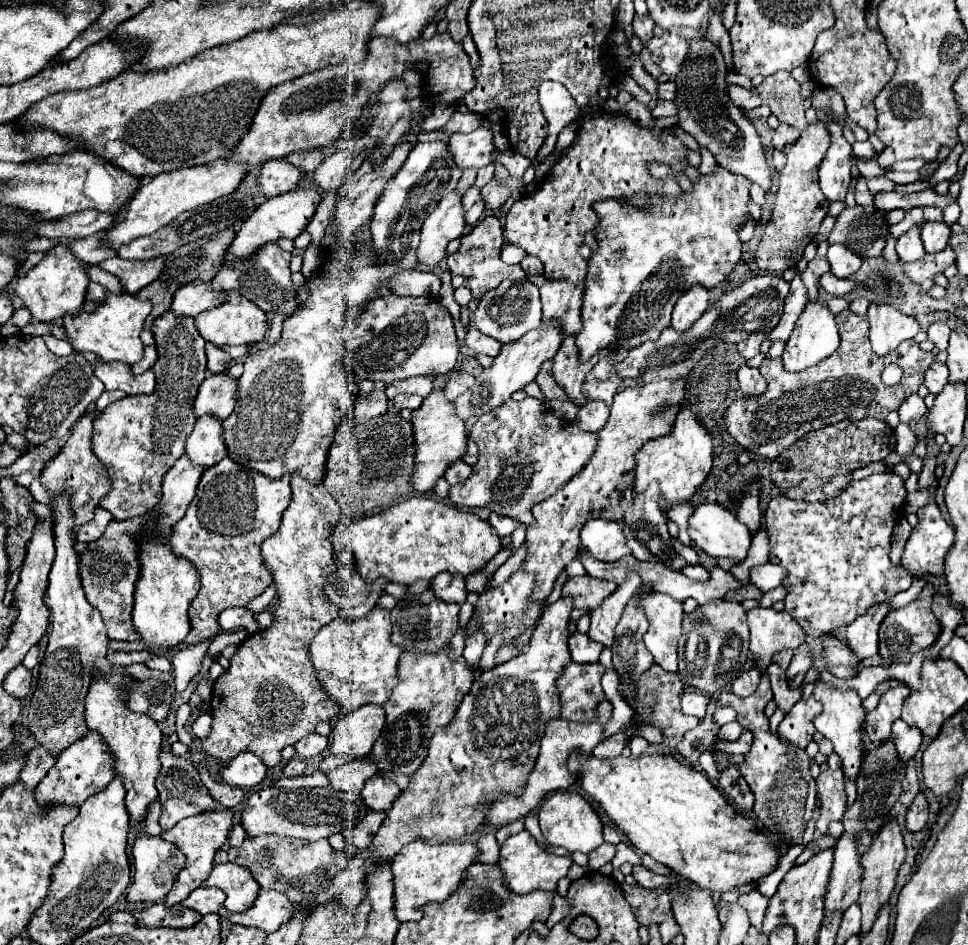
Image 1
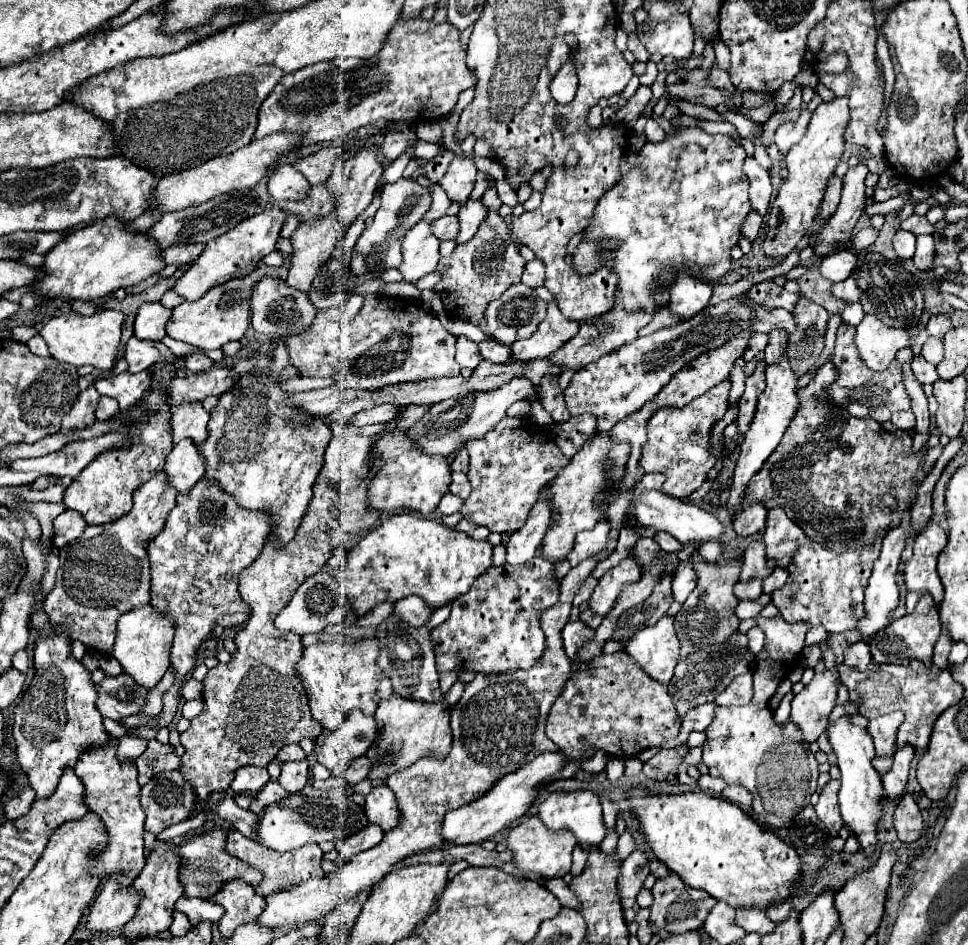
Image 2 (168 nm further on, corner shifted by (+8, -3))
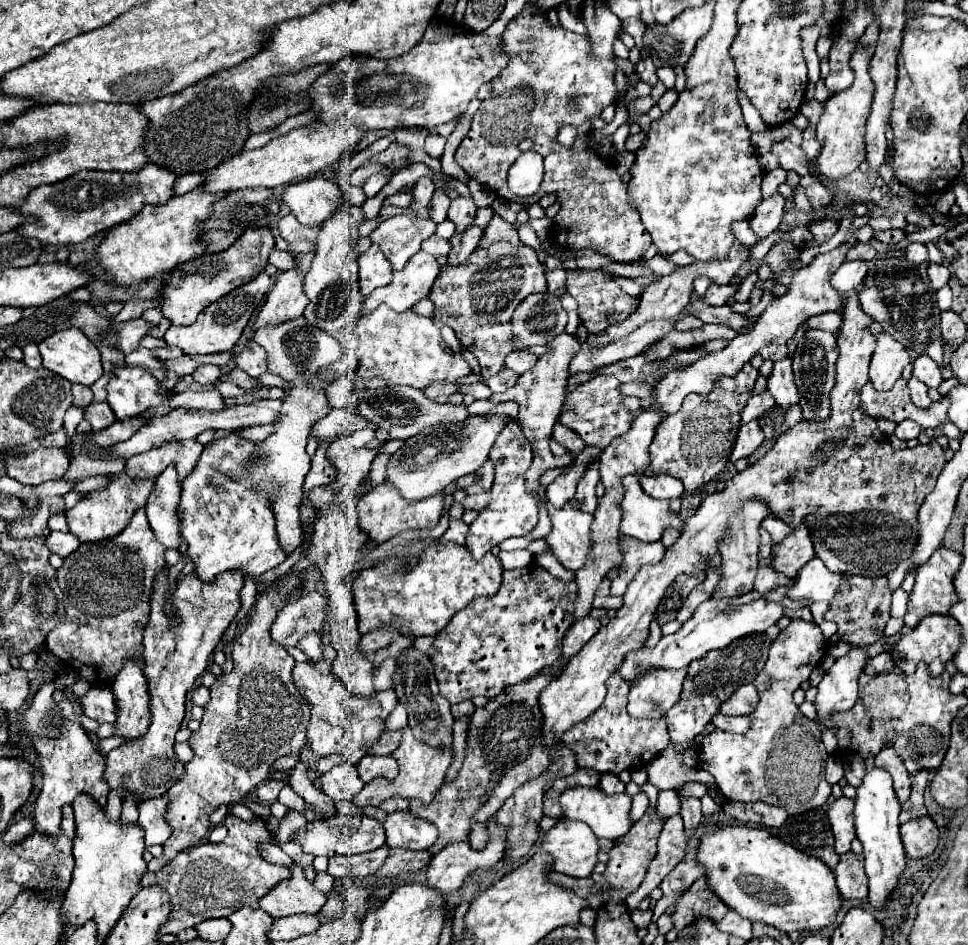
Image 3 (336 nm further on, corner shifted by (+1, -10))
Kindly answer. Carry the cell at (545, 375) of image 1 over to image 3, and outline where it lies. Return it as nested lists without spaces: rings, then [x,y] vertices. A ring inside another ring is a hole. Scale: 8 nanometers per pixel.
[[[556,423],[556,425],[554,425],[552,437],[554,437],[562,447],[566,447],[566,449],[570,449],[570,451],[574,451],[574,453],[580,453],[580,451],[586,447],[586,443],[578,437],[578,433],[574,433],[572,429],[568,429],[568,427],[562,425],[562,423]]]

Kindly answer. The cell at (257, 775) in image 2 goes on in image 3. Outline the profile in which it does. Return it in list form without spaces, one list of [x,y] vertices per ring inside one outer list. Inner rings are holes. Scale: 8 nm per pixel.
[[[268,779],[262,785],[256,787],[256,795],[260,803],[274,803],[278,799],[278,791],[286,785],[286,781],[276,781],[276,779]]]

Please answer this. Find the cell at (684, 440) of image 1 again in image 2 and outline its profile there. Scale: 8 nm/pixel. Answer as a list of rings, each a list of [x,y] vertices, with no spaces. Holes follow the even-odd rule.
[[[723,380],[721,384],[713,386],[693,402],[689,402],[683,408],[667,408],[657,410],[653,418],[647,422],[647,444],[643,446],[641,454],[641,466],[645,472],[663,472],[667,476],[667,482],[663,486],[663,492],[675,498],[687,498],[693,494],[701,484],[705,482],[707,472],[715,466],[715,456],[707,450],[689,450],[689,442],[693,438],[711,438],[713,426],[717,420],[723,418],[723,414],[729,408],[729,390],[731,380]]]

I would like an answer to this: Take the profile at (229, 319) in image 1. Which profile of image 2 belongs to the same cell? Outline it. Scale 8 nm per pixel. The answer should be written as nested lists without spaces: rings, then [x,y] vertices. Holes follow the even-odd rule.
[[[260,263],[256,270],[241,278],[237,284],[227,282],[227,286],[219,286],[219,288],[209,290],[201,300],[193,302],[193,304],[187,304],[187,302],[179,304],[177,308],[173,308],[171,320],[167,322],[167,336],[171,336],[173,340],[187,342],[191,346],[203,348],[203,350],[217,350],[227,342],[241,340],[245,330],[249,328],[251,290],[264,275],[273,278],[285,278],[287,268],[285,266],[269,267]]]

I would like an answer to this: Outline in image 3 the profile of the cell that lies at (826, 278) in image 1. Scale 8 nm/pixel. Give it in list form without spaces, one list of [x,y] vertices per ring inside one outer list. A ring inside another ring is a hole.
[[[904,257],[886,259],[890,259],[890,267],[884,267],[884,271],[878,271],[876,267],[874,277],[864,281],[864,287],[858,293],[860,305],[866,315],[884,325],[892,337],[906,345],[906,349],[922,353],[930,341],[940,337],[940,309],[936,303],[936,291],[930,281],[926,281],[926,265],[910,265]]]

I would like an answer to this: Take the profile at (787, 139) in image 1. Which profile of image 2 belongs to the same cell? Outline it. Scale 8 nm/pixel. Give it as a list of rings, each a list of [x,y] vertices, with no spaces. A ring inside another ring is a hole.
[[[803,110],[797,120],[783,122],[777,128],[777,132],[775,132],[775,144],[777,144],[777,148],[783,154],[787,154],[787,150],[791,150],[791,146],[801,140],[801,136],[805,134],[805,130],[809,126],[809,120],[811,120],[811,112],[809,110]]]

